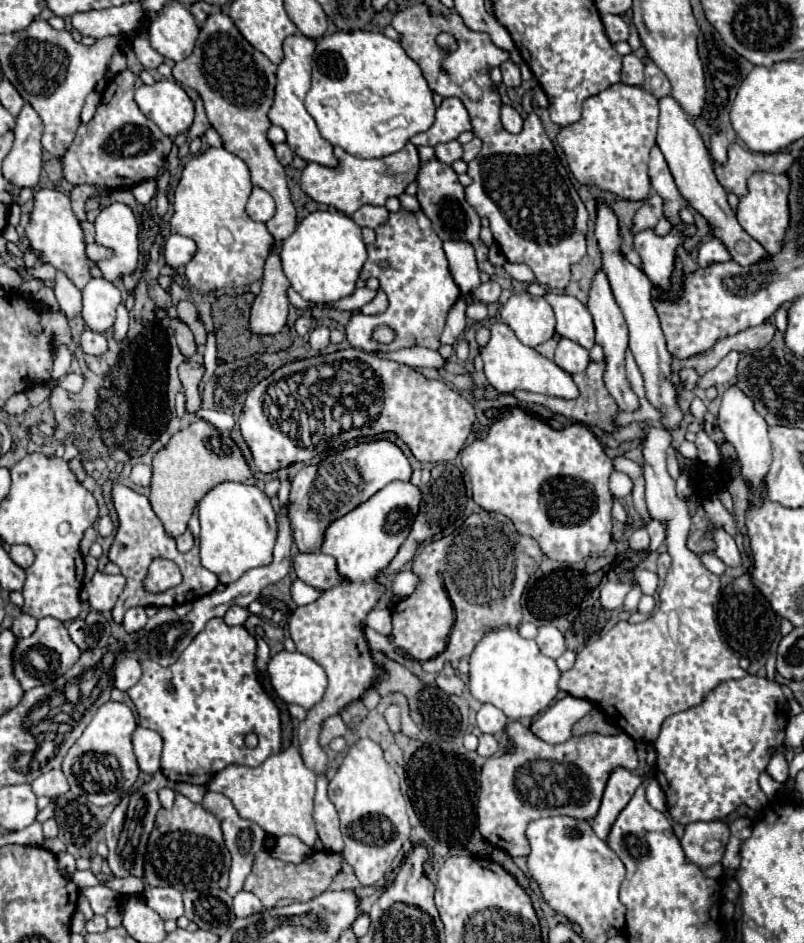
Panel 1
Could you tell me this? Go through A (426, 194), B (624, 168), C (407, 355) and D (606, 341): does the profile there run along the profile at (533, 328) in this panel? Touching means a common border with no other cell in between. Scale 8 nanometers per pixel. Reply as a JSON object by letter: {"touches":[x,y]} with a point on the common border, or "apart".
{"A":"apart","B":"apart","C":"apart","D":"apart"}

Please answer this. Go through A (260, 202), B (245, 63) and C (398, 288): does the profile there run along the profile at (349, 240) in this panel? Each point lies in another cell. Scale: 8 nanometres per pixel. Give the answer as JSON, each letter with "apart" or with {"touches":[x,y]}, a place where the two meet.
{"A":"apart","B":{"touches":[293,231]},"C":{"touches":[364,263]}}

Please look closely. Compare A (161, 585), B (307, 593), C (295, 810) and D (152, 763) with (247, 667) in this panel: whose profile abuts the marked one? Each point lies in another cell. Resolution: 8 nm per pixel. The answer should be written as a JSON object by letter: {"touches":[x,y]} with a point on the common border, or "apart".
{"A":"apart","B":"apart","C":{"touches":[242,764]},"D":{"touches":[161,739]}}

